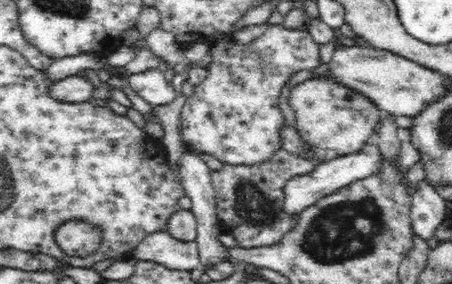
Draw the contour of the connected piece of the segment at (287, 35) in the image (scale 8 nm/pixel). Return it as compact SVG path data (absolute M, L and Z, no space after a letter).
M282 24L246 25L230 34L209 42L208 54L212 61L206 67L206 77L195 86L192 95L183 102L180 117L181 137L189 148L210 154L232 165L254 165L274 157L282 149L280 128L286 125L278 97L286 82L298 71L312 71L322 65L320 44L314 41L308 29L286 28Z

